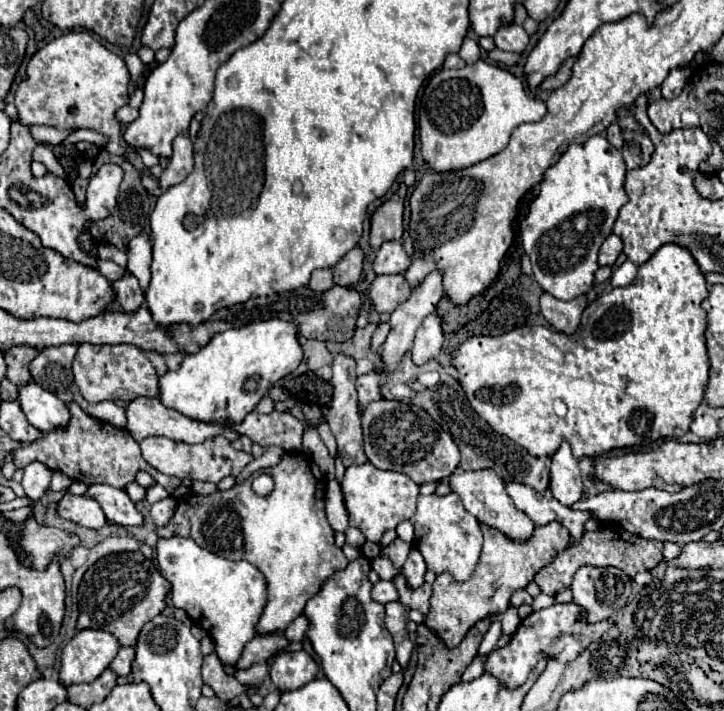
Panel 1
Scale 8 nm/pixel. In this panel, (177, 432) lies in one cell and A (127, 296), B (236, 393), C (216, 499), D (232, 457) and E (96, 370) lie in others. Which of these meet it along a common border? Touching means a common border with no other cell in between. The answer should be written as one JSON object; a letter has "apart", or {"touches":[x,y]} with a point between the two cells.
{"A":"apart","B":{"touches":[184,414]},"C":"apart","D":{"touches":[185,442]},"E":{"touches":[143,396]}}

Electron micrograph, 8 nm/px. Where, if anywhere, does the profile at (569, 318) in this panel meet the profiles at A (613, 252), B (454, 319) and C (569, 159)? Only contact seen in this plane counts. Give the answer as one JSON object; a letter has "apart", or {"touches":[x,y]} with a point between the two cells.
{"A":"apart","B":"apart","C":{"touches":[563,300]}}

